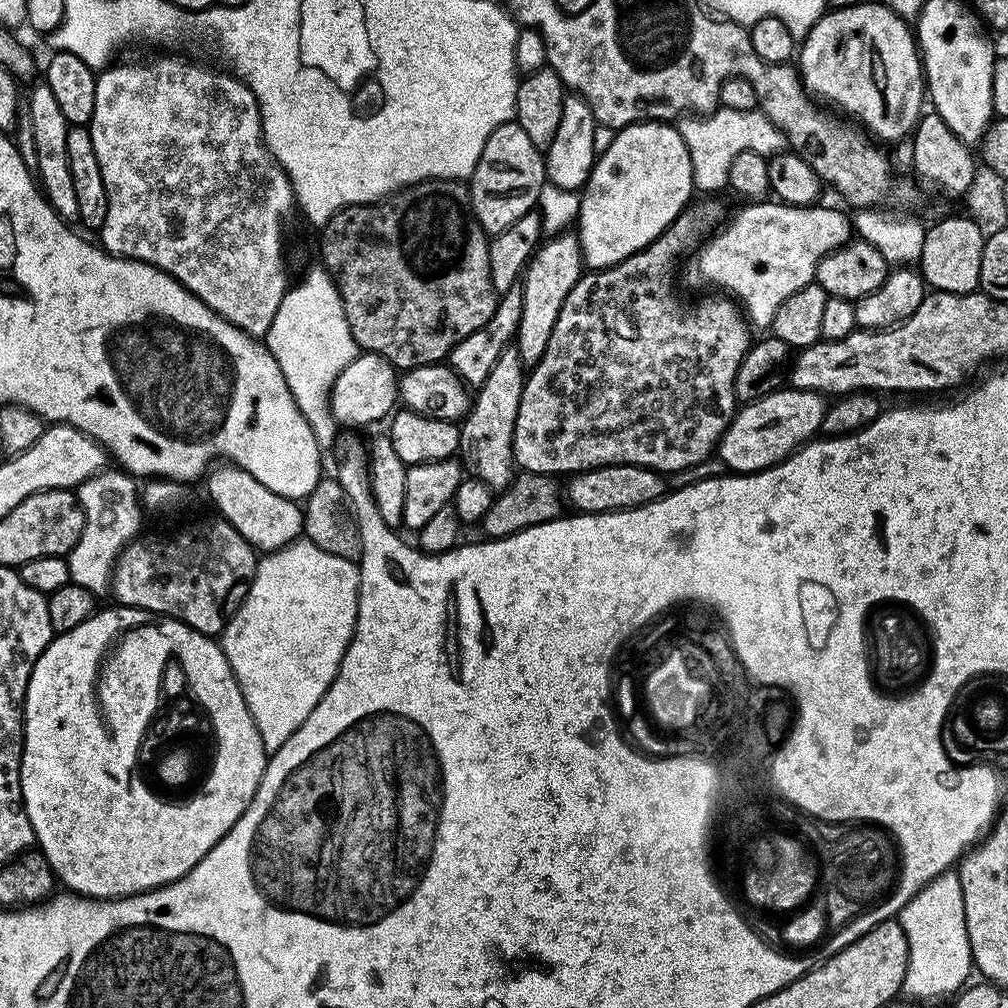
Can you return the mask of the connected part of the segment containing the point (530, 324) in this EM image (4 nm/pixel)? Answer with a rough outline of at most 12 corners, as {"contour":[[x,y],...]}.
{"contour":[[580,237],[545,239],[522,277],[514,341],[538,363],[585,268]]}

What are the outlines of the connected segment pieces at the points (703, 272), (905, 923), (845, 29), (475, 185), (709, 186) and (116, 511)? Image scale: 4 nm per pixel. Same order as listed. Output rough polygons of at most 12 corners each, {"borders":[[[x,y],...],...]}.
{"borders":[[[745,203],[697,274],[764,329],[854,236],[836,208]],[[959,875],[905,899],[901,991],[957,993],[974,968]],[[882,2],[825,12],[799,45],[804,90],[877,141],[911,137],[920,49]],[[514,122],[486,138],[470,178],[485,232],[537,207],[544,152]],[[760,109],[678,124],[693,187],[728,186],[740,152],[779,155],[787,136]],[[105,470],[75,489],[84,511],[66,557],[98,598],[142,532],[137,477]]]}

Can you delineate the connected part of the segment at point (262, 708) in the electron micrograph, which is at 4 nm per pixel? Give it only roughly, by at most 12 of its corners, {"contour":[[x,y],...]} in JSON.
{"contour":[[259,557],[218,643],[265,752],[310,718],[356,632],[360,569]]}

